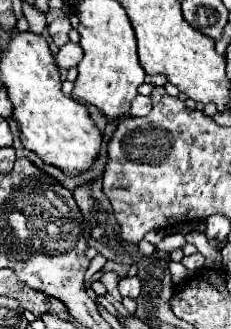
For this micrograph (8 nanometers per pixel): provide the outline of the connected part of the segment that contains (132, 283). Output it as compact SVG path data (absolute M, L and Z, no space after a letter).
M126 276L120 280L118 284L118 290L122 296L130 296L130 298L136 298L140 294L140 280L138 276Z

